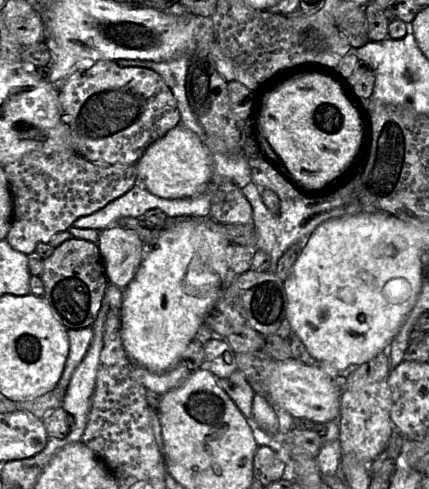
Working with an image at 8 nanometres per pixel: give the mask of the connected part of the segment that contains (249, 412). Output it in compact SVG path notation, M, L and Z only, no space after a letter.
M238 369L228 378L218 379L219 386L229 395L243 415L254 427L259 426L253 418L253 400L255 391Z

